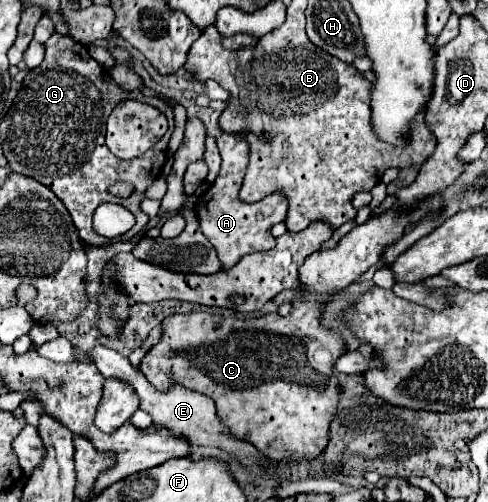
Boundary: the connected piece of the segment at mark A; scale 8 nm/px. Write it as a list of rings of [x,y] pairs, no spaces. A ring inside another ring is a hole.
[[[225,133],[217,139],[217,147],[223,157],[221,171],[219,171],[217,179],[213,181],[213,185],[195,203],[195,213],[199,217],[199,227],[201,227],[203,235],[211,241],[211,245],[215,247],[215,251],[219,255],[221,271],[227,271],[247,253],[273,249],[275,237],[271,235],[271,227],[279,221],[285,221],[287,205],[285,205],[285,197],[281,197],[279,193],[273,193],[251,205],[239,201],[237,193],[239,193],[239,187],[243,183],[243,175],[245,175],[245,169],[249,163],[249,147],[247,147],[245,139],[225,135]]]

